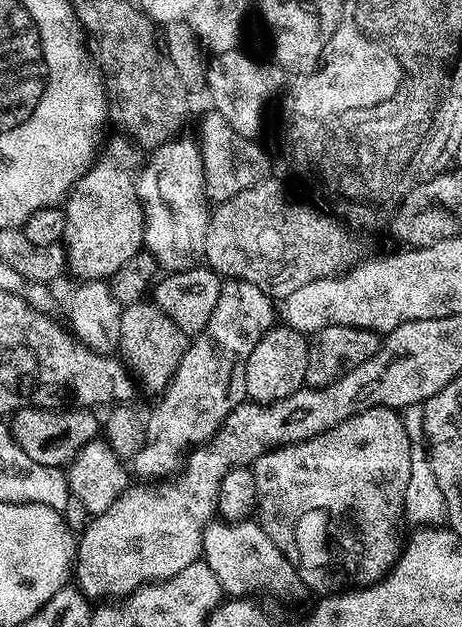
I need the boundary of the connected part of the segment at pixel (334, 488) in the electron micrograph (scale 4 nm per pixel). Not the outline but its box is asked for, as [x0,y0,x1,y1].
[252,406,412,584]

